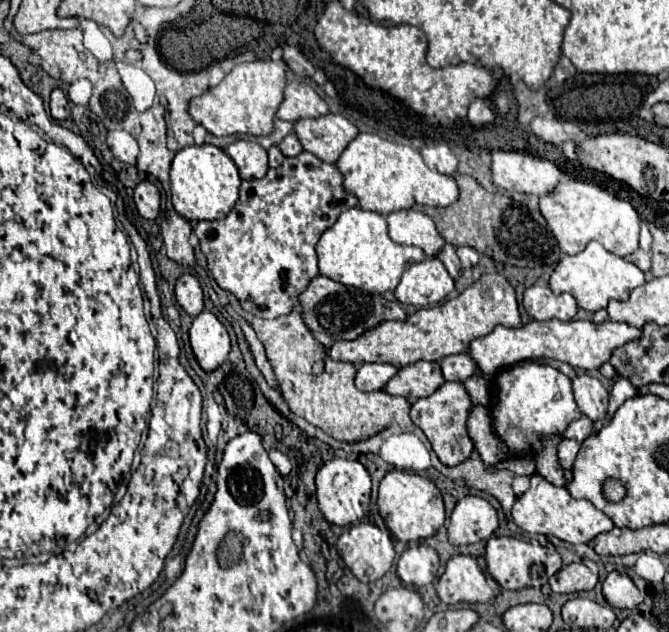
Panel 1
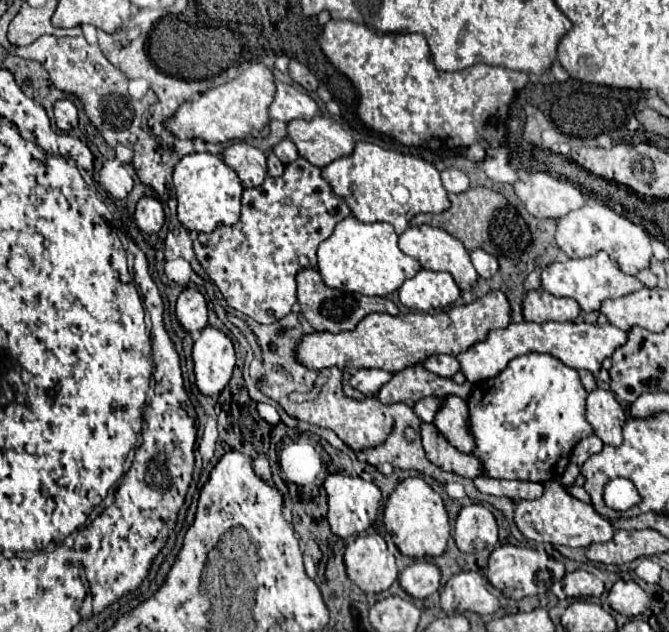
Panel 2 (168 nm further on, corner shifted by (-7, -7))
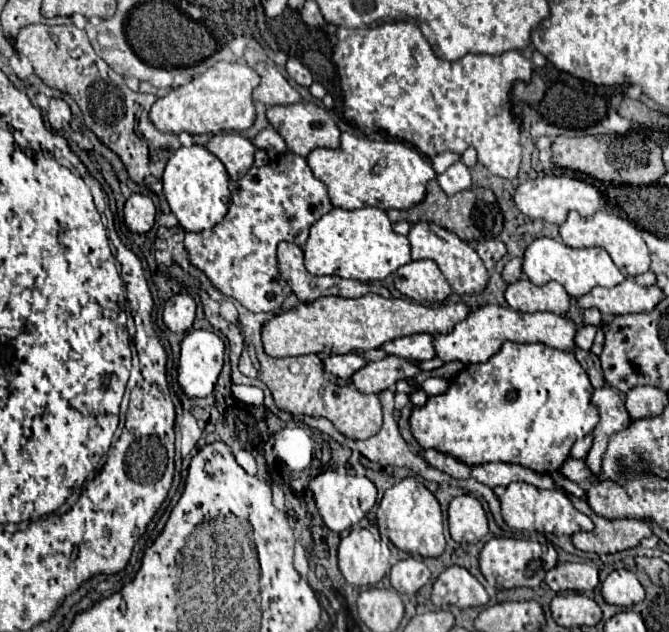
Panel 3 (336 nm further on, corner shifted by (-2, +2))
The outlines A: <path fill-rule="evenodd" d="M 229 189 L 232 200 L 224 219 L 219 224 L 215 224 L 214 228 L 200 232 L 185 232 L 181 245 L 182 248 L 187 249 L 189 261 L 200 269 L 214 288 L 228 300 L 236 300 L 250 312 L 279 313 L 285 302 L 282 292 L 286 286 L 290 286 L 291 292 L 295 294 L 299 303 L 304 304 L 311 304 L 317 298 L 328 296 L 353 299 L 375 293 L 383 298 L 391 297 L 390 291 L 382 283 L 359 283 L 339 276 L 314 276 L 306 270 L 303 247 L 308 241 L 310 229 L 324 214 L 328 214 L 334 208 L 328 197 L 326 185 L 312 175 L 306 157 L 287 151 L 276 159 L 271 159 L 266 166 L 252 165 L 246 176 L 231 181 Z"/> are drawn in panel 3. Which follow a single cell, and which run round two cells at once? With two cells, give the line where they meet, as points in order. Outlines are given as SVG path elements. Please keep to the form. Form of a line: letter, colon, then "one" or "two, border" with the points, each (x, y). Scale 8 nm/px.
A: two, border (302, 249), (288, 241), (283, 241), (277, 247), (276, 257), (279, 272), (289, 285)

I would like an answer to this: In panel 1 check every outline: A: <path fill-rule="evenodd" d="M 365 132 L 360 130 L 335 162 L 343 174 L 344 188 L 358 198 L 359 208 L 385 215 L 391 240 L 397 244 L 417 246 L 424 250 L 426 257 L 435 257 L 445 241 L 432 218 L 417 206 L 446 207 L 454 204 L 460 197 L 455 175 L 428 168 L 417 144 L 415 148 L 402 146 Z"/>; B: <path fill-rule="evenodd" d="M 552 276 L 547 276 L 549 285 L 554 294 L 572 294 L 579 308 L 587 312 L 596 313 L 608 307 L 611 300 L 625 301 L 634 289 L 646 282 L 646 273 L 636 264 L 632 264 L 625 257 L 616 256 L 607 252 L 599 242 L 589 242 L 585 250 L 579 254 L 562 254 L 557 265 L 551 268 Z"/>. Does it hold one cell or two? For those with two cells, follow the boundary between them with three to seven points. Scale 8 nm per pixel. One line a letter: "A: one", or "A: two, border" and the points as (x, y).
A: two, border (416, 207), (397, 209), (385, 215)
B: one

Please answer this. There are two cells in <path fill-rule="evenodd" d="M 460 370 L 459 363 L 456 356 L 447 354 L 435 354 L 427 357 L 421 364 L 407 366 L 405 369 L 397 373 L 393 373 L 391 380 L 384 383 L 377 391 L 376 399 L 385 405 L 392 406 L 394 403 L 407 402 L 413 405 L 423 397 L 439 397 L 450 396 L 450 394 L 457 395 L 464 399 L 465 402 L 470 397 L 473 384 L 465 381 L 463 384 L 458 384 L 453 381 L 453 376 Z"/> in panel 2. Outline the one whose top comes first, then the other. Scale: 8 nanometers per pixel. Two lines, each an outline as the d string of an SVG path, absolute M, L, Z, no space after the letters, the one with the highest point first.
M435 354L427 357L427 360L424 360L420 365L435 375L447 378L453 378L455 373L460 370L456 356L447 354Z
M411 365L397 373L393 373L391 380L384 383L377 391L376 399L385 405L407 402L413 405L423 397L439 397L457 395L465 402L470 397L473 384L465 381L458 384L452 378L440 377L423 367Z

